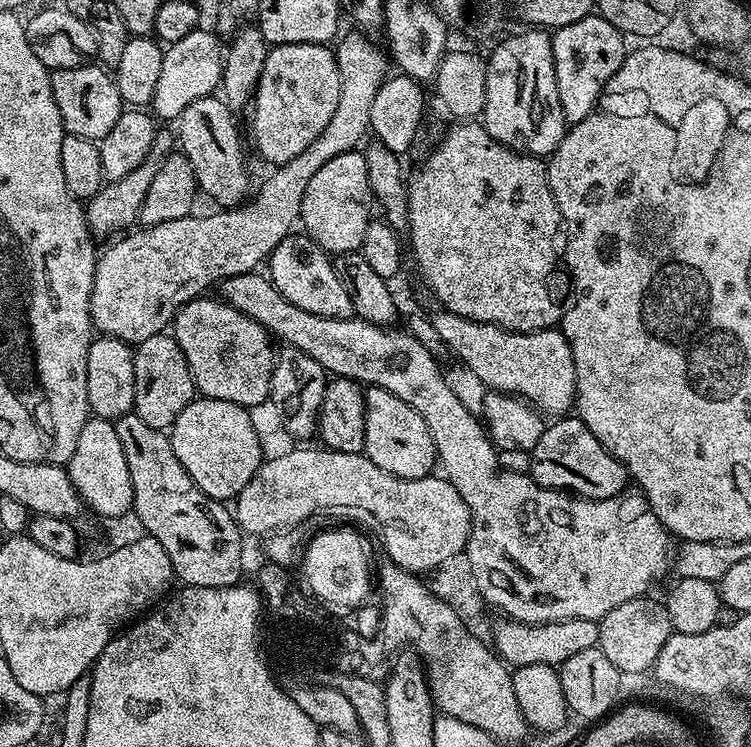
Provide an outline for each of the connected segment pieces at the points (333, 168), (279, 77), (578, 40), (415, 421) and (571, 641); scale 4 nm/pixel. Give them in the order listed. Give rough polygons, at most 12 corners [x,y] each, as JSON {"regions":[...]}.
{"regions":[[[363,151],[306,185],[299,223],[323,252],[358,252],[374,212]],[[328,44],[269,47],[252,112],[271,166],[298,158],[338,107]],[[589,14],[551,33],[558,102],[582,122],[626,55]],[[364,394],[363,455],[403,480],[433,475],[434,438],[414,406]],[[595,620],[492,628],[490,644],[513,669],[559,666],[597,647]]]}

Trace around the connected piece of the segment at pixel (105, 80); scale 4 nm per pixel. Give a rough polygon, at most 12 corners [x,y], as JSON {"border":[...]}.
{"border":[[96,62],[52,72],[69,136],[101,141],[125,111]]}

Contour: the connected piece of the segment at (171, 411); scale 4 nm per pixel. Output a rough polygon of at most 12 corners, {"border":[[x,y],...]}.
{"border":[[160,332],[134,348],[134,414],[161,430],[197,399],[186,354]]}

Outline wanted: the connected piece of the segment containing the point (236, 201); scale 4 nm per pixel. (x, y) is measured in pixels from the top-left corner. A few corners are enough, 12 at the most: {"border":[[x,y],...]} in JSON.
{"border":[[219,95],[174,122],[197,189],[221,209],[250,196],[237,113]]}

